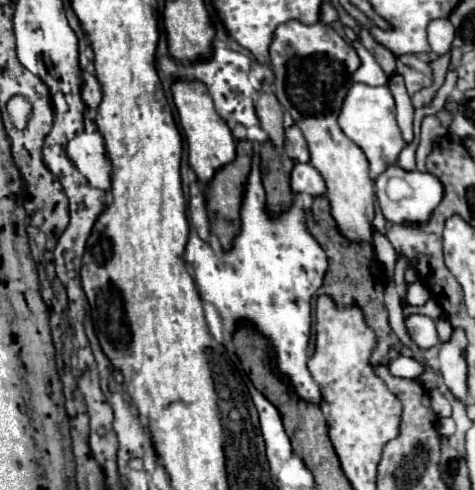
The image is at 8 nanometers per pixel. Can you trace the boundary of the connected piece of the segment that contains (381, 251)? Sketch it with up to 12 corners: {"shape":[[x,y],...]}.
{"shape":[[373,232],[375,254],[385,274],[393,278],[397,260],[393,246],[383,234]]}

